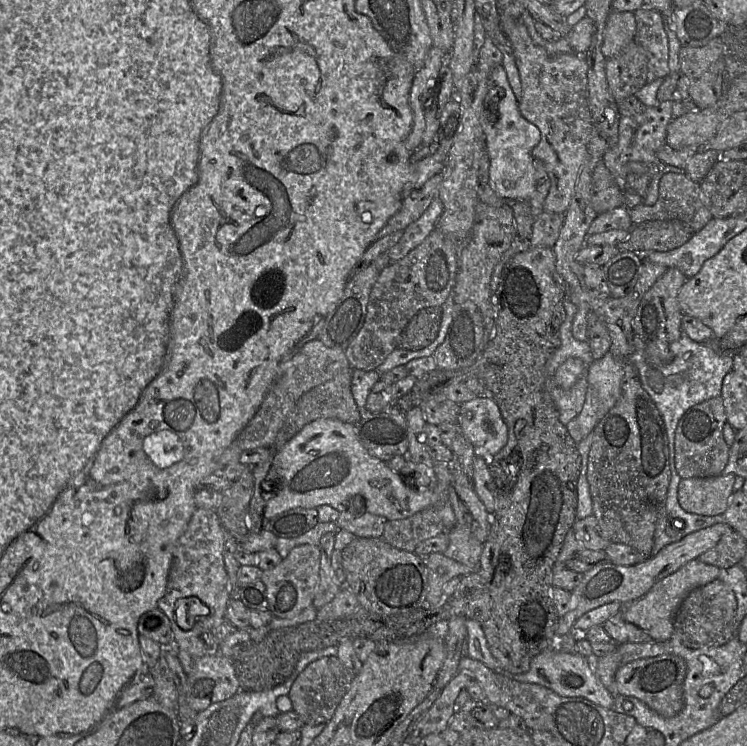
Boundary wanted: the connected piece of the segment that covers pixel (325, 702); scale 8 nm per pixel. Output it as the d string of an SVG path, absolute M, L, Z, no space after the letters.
M326 656L311 662L295 679L288 694L293 710L302 718L304 725L327 723L354 676L337 656Z

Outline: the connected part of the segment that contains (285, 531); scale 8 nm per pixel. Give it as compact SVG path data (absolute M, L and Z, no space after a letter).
M294 508L269 520L267 529L278 538L295 538L308 532L318 523L316 508Z

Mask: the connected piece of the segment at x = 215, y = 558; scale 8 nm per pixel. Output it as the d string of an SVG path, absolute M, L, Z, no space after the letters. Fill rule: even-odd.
M196 508L196 510L194 511L194 513L193 513L193 515L192 515L192 517L191 517L191 519L188 523L187 529L181 535L181 537L177 540L177 543L176 543L176 546L175 546L174 552L173 552L173 558L172 558L172 563L171 563L169 575L168 575L166 592L165 592L164 596L158 601L158 607L166 614L166 616L170 620L172 631L174 633L173 645L176 649L176 653L177 653L178 647L187 646L187 644L190 642L190 639L195 639L197 637L200 637L204 631L211 630L214 626L219 625L224 619L226 619L226 610L227 610L227 607L228 607L229 600L233 596L234 588L233 588L233 585L230 583L230 580L229 580L229 577L228 577L228 574L227 574L227 571L226 571L226 568L225 568L224 547L225 547L225 529L221 525L221 522L220 522L219 517L216 513L216 510ZM189 596L196 596L196 597L200 598L207 606L209 606L210 610L209 610L209 614L207 614L206 616L202 616L201 619L199 619L191 629L185 630L182 627L180 627L178 622L177 622L176 602L180 598L185 598L185 597L189 597Z

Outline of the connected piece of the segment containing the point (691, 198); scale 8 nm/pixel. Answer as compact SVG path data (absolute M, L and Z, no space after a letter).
M666 173L661 177L659 196L654 205L639 204L629 210L633 226L654 220L678 219L686 222L698 232L713 219L710 211L704 205L700 191L700 183L692 181L685 173Z

